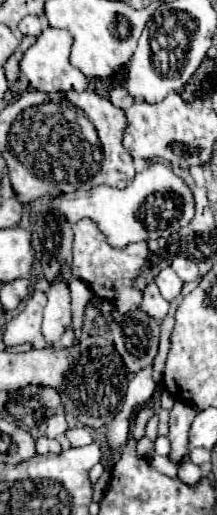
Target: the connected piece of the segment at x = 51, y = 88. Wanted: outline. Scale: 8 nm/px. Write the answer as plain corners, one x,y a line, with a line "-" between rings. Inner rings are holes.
46,28
34,46
30,46
20,62
20,70
22,74
28,78
30,86
34,90
42,90
42,92
82,92
88,88
88,78
70,64
70,48
74,44
74,38
70,36
70,32
60,30
60,28

